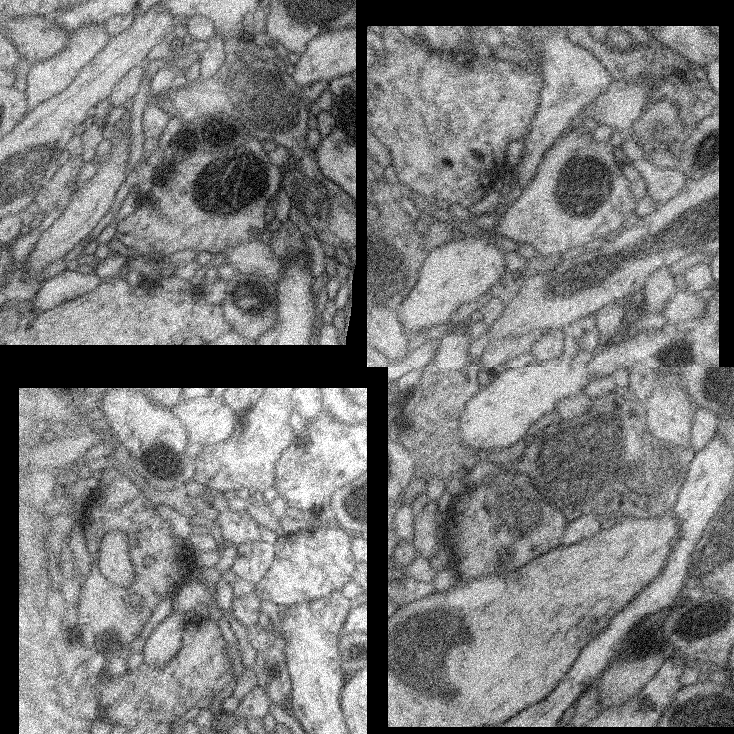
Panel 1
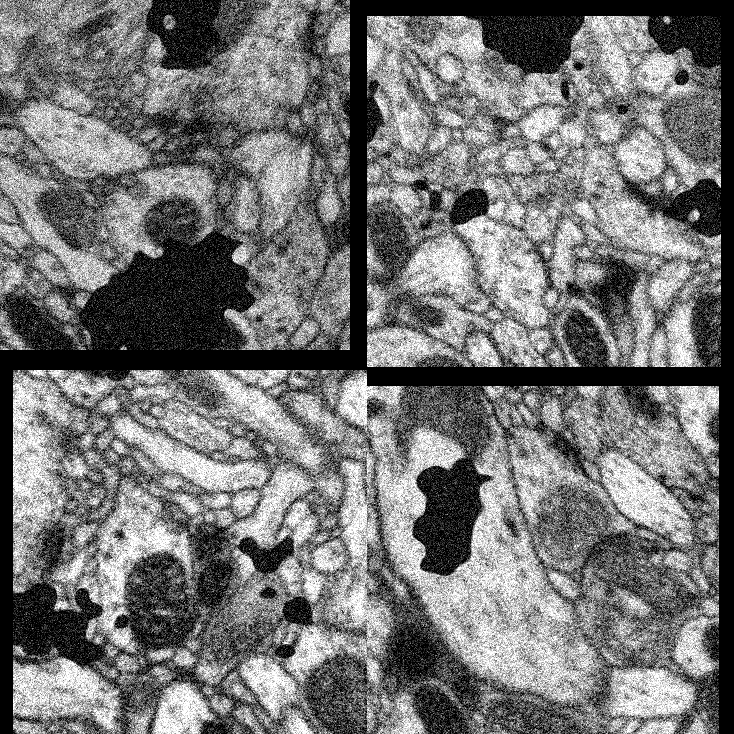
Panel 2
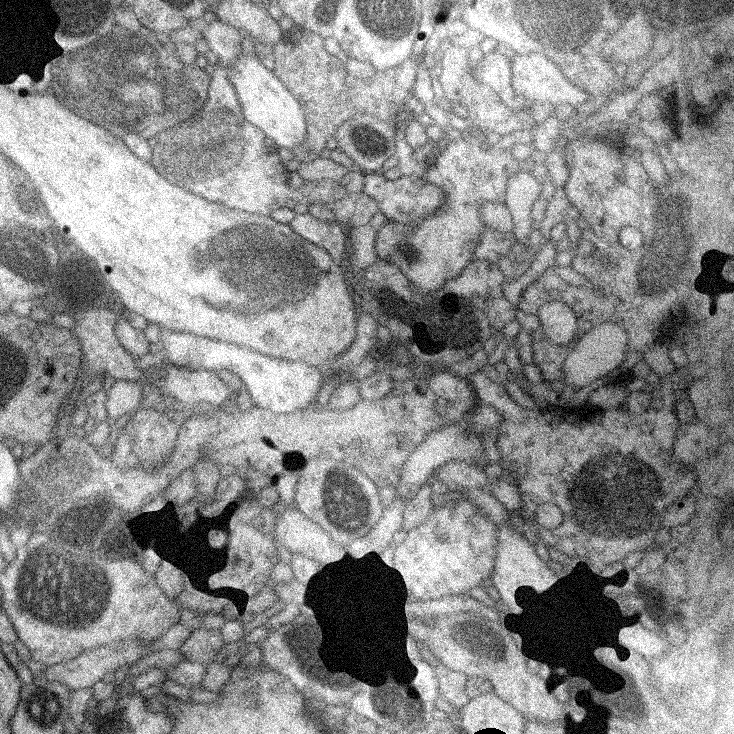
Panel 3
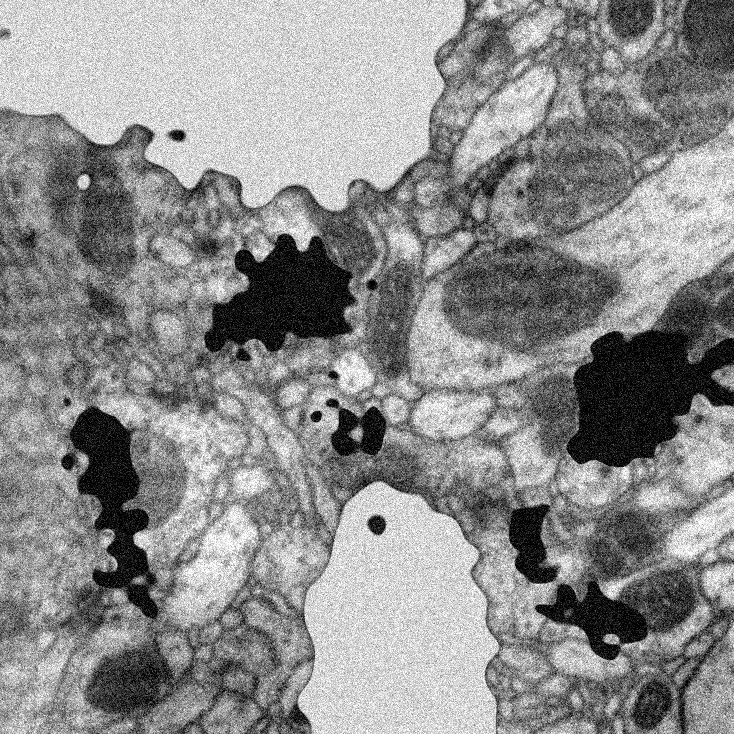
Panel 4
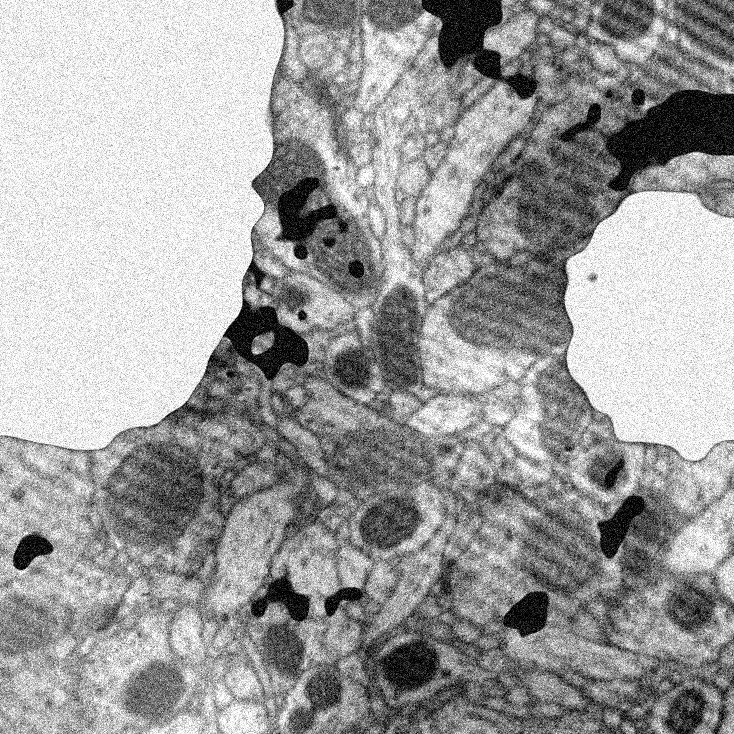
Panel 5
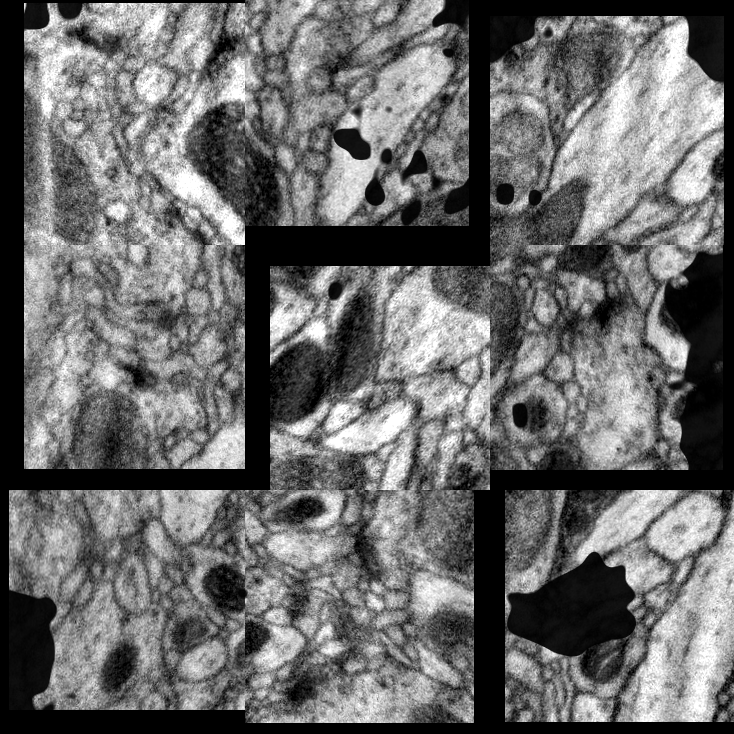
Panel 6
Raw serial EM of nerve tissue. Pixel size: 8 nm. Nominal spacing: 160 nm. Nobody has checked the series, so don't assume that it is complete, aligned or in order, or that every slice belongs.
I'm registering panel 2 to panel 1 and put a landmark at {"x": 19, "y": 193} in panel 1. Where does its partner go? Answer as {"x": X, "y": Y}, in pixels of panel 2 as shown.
{"x": 172, "y": 386}

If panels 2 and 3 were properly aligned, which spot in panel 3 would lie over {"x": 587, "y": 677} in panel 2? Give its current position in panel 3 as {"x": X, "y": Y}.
{"x": 46, "y": 133}

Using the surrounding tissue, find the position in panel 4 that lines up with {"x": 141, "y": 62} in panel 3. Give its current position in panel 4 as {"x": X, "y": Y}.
{"x": 653, "y": 83}

